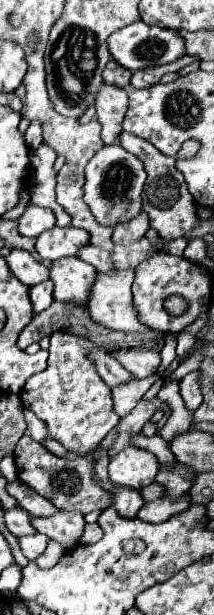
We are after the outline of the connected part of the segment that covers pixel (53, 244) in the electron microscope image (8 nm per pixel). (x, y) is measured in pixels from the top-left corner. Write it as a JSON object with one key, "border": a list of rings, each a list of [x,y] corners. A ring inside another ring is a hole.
{"border":[[[54,226],[48,232],[42,232],[36,238],[36,252],[44,260],[58,260],[64,256],[76,256],[80,248],[84,248],[90,242],[88,232],[80,228],[60,228]]]}

